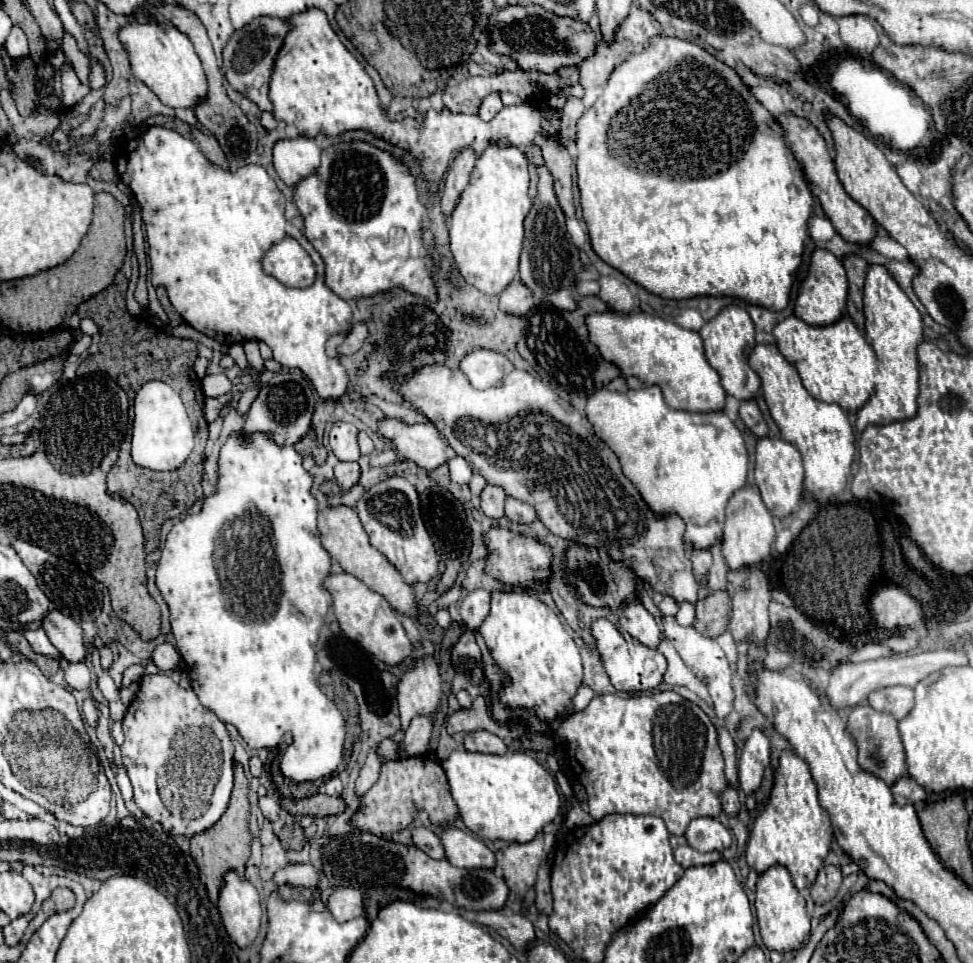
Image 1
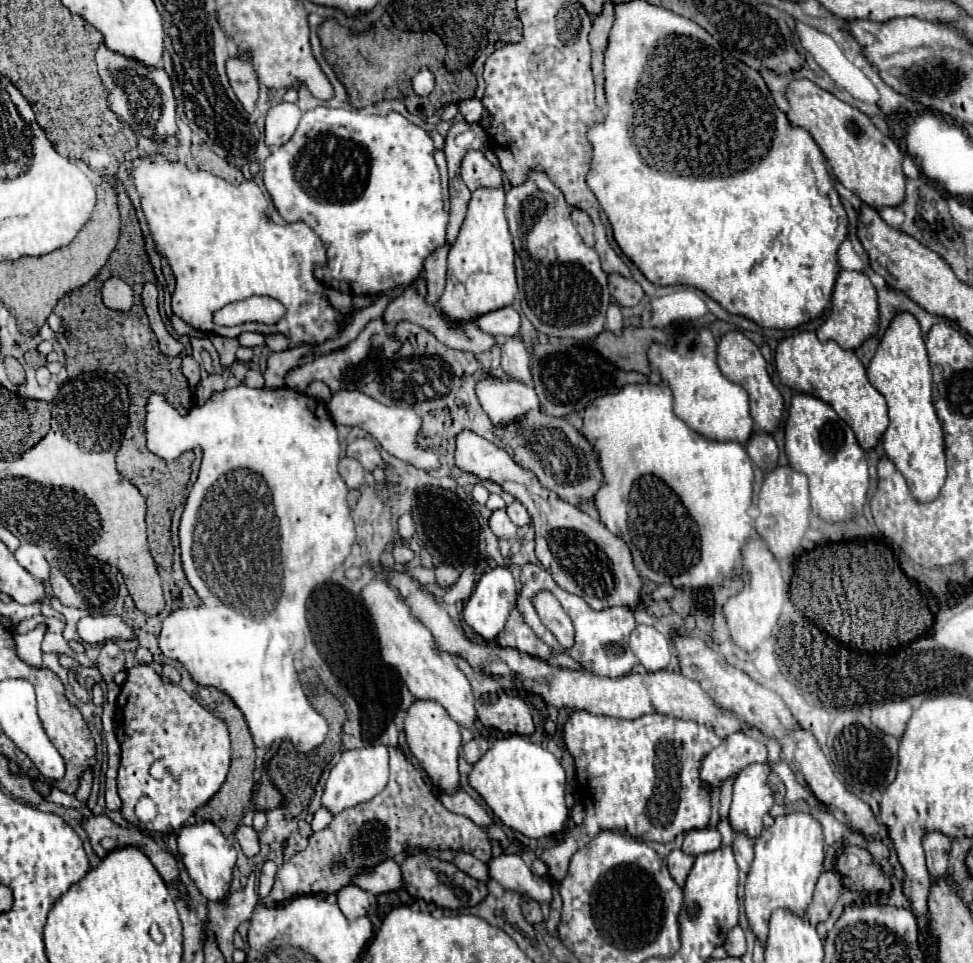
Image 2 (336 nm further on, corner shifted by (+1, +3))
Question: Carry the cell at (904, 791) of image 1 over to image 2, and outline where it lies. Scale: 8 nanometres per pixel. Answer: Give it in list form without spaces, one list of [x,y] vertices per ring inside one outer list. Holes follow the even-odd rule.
[[[929,832],[923,838],[923,848],[925,848],[927,870],[931,880],[943,878],[949,868],[949,850],[951,850],[949,838],[939,832]]]

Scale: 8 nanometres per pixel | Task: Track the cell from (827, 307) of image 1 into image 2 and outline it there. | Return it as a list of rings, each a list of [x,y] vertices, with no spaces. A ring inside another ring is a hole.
[[[841,270],[833,290],[831,312],[827,320],[819,326],[817,338],[821,342],[835,340],[845,350],[857,350],[867,338],[875,336],[877,332],[879,332],[879,302],[877,302],[877,290],[873,282],[863,272]]]

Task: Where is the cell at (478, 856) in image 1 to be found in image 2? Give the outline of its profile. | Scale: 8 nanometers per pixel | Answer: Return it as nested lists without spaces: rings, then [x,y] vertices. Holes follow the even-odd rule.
[[[501,854],[499,858],[491,858],[489,868],[491,878],[505,886],[505,890],[529,896],[539,904],[543,902],[551,904],[553,898],[551,880],[545,876],[535,876],[519,854]]]

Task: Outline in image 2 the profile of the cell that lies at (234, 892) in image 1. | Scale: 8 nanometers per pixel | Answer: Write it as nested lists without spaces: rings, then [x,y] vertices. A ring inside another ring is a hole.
[[[201,822],[193,826],[181,826],[177,832],[177,846],[181,860],[201,894],[209,900],[223,900],[229,894],[229,884],[237,860],[237,852],[231,840],[223,836],[223,832],[213,822]]]

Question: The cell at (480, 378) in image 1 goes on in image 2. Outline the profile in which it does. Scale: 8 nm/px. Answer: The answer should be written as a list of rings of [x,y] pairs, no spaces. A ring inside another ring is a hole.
[[[485,378],[477,384],[477,398],[495,426],[509,426],[525,418],[527,410],[539,408],[539,398],[533,386],[525,386],[517,380]]]

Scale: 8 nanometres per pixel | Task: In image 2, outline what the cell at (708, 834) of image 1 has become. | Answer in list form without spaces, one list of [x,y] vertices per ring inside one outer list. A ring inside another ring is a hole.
[[[703,828],[703,830],[689,830],[685,834],[681,850],[685,854],[699,856],[699,854],[705,854],[705,852],[713,852],[719,846],[721,846],[721,834],[717,830]]]

